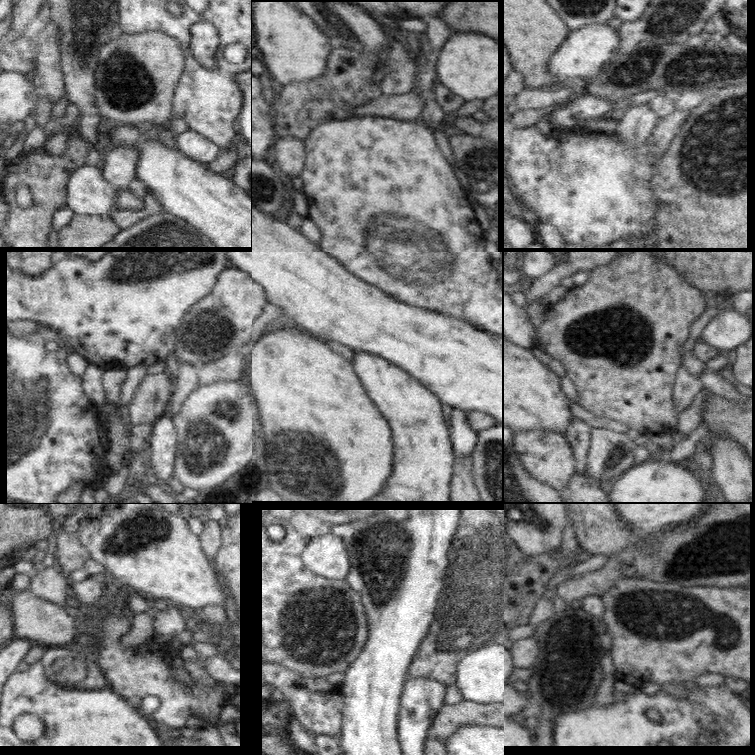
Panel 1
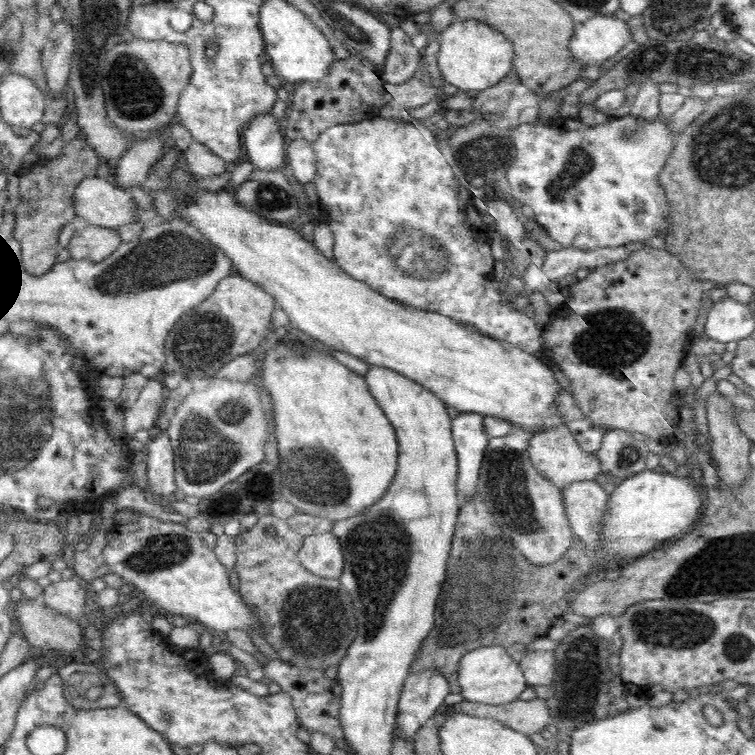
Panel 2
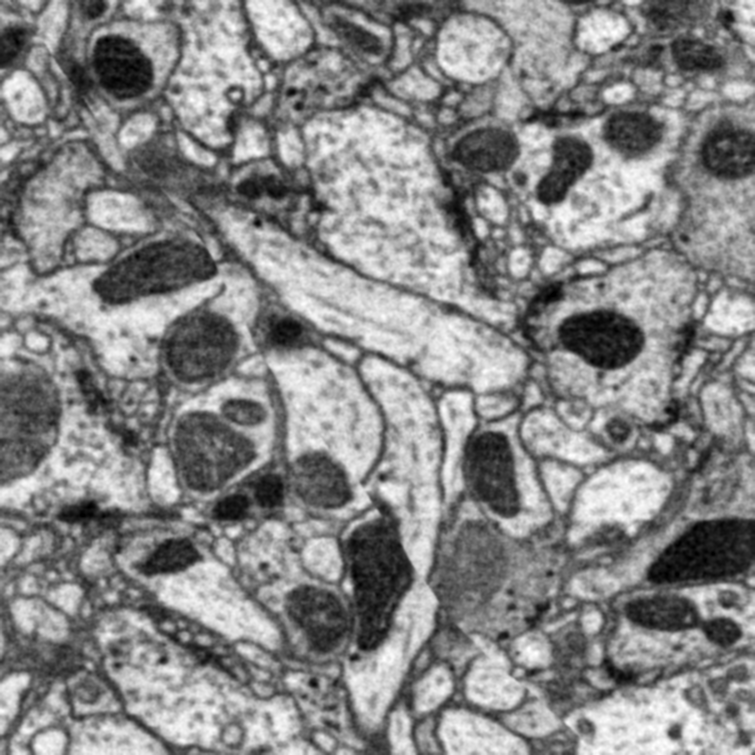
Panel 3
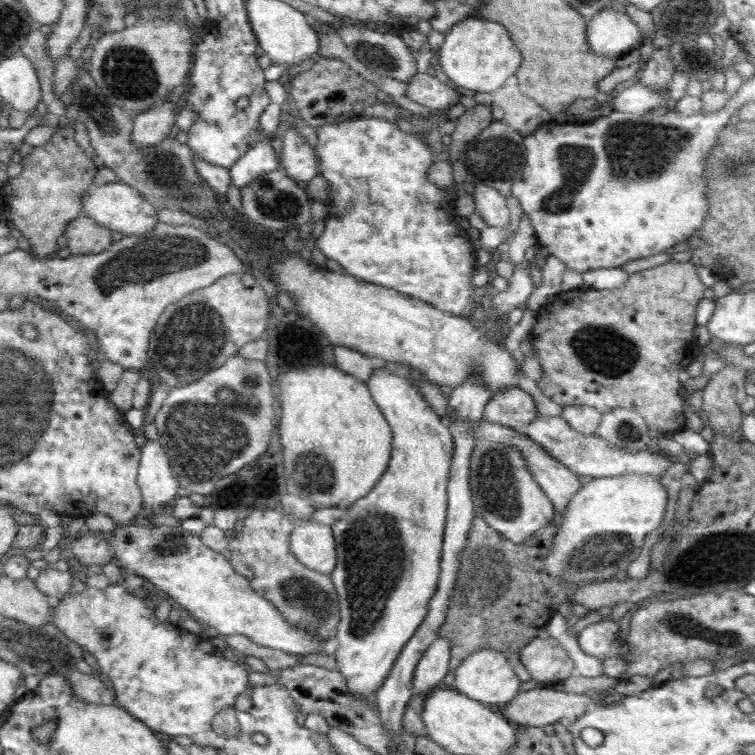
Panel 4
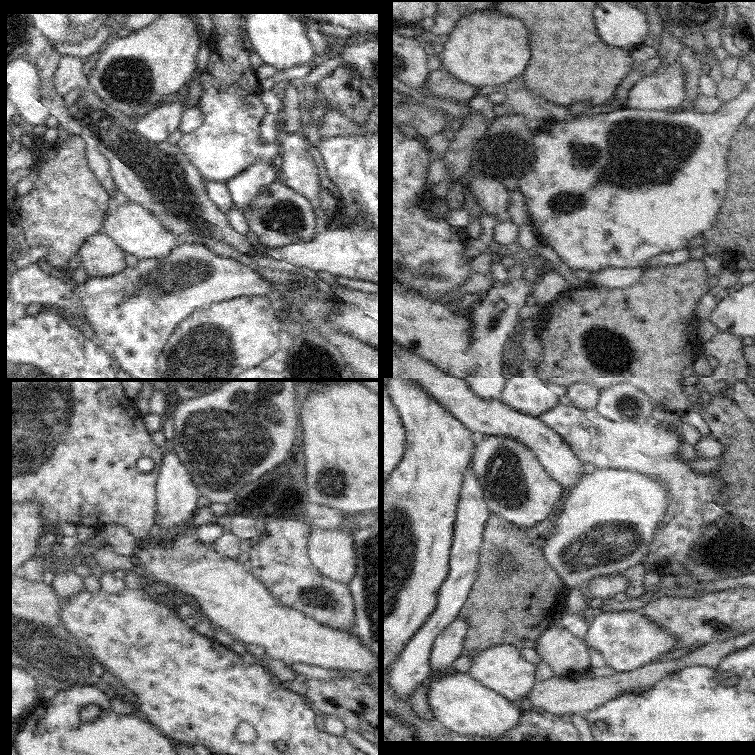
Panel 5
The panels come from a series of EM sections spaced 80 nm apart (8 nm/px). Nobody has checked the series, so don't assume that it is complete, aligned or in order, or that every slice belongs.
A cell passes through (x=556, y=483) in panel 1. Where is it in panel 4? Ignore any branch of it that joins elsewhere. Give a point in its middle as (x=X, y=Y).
(x=585, y=455)

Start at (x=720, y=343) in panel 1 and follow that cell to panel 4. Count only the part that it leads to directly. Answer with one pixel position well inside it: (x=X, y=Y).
(x=744, y=318)

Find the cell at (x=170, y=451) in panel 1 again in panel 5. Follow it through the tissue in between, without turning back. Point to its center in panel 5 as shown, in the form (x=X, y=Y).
(x=177, y=495)

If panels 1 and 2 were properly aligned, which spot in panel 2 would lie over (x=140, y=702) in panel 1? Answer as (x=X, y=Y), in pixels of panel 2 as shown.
(x=157, y=718)

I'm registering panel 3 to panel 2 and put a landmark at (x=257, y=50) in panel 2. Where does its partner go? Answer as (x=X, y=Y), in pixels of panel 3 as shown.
(x=244, y=34)

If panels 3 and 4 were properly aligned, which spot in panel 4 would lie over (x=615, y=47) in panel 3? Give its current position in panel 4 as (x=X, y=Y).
(x=623, y=57)

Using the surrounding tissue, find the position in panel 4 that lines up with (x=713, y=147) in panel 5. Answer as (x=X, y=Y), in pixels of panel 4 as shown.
(x=706, y=150)

